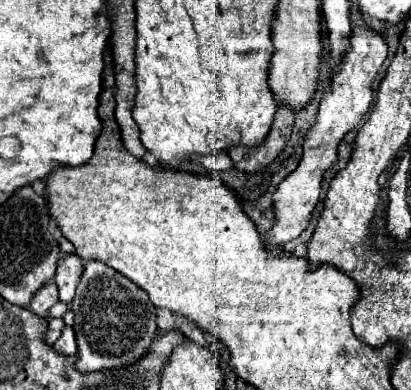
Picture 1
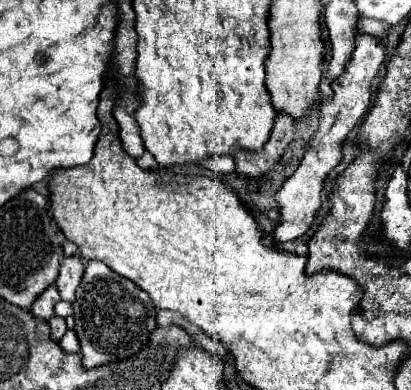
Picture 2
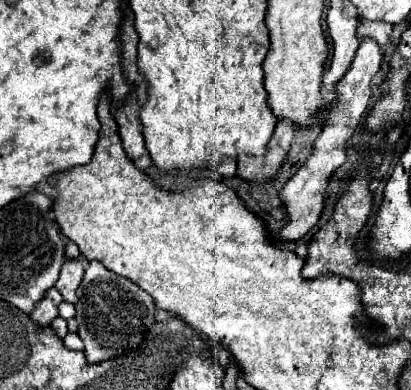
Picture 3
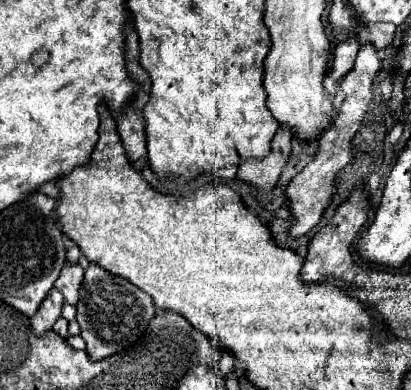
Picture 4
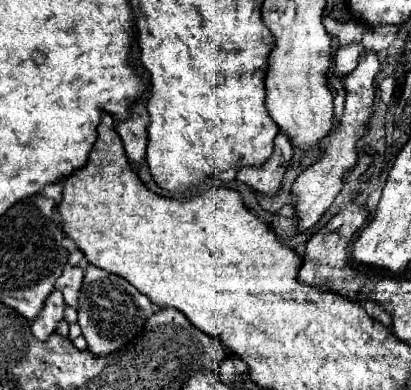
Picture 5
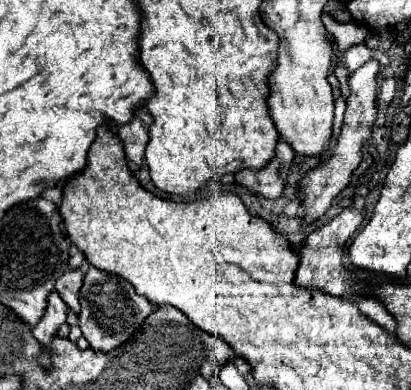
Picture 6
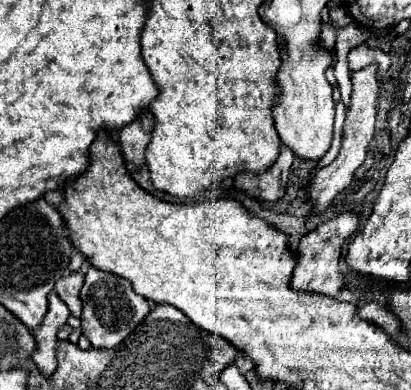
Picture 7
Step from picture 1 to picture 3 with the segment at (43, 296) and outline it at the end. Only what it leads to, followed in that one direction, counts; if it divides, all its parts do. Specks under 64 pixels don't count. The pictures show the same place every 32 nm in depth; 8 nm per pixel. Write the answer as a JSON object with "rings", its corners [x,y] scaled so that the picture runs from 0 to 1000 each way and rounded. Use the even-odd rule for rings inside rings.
{"rings":[[[122,738],[112,749],[112,759],[88,779],[83,805],[73,810],[78,826],[88,831],[88,841],[112,841],[122,836],[122,826],[141,810],[141,779],[151,774],[151,759],[136,738]]]}

